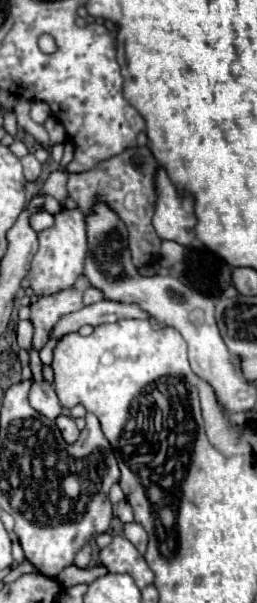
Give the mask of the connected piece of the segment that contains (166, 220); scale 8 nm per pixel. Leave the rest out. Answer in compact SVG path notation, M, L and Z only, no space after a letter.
M162 167L156 173L156 191L158 201L152 217L156 235L162 241L176 241L188 247L194 241L194 227L196 227L192 197L180 199L176 187L172 185Z

